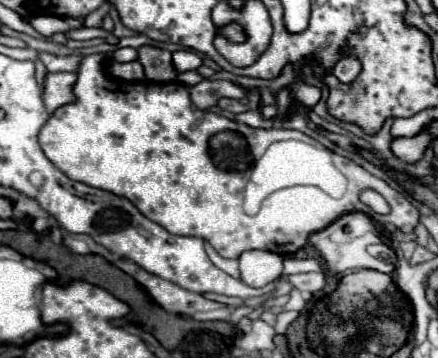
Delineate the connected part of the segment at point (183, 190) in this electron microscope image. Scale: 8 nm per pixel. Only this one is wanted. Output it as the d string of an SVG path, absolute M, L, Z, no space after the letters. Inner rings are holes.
M106 55L82 57L76 71L78 79L72 87L74 101L58 107L44 123L38 135L40 147L44 155L72 181L128 197L142 215L160 223L166 231L174 235L200 237L212 243L222 257L238 259L238 255L248 249L266 249L288 257L302 249L312 233L322 231L348 211L362 211L378 223L396 225L404 233L410 233L418 225L418 209L412 207L396 189L336 153L332 155L334 165L348 179L348 191L344 197L332 199L320 189L294 187L268 195L256 215L246 215L242 209L242 193L248 173L222 171L210 161L208 139L214 133L226 129L242 133L248 139L252 157L260 157L274 141L282 139L306 141L318 149L324 149L324 145L300 131L282 127L254 129L212 111L200 111L192 105L188 87L178 81L166 85L150 81L124 83L122 79L108 75L106 63ZM364 189L378 191L392 211L382 217L370 207L364 207L358 199Z

